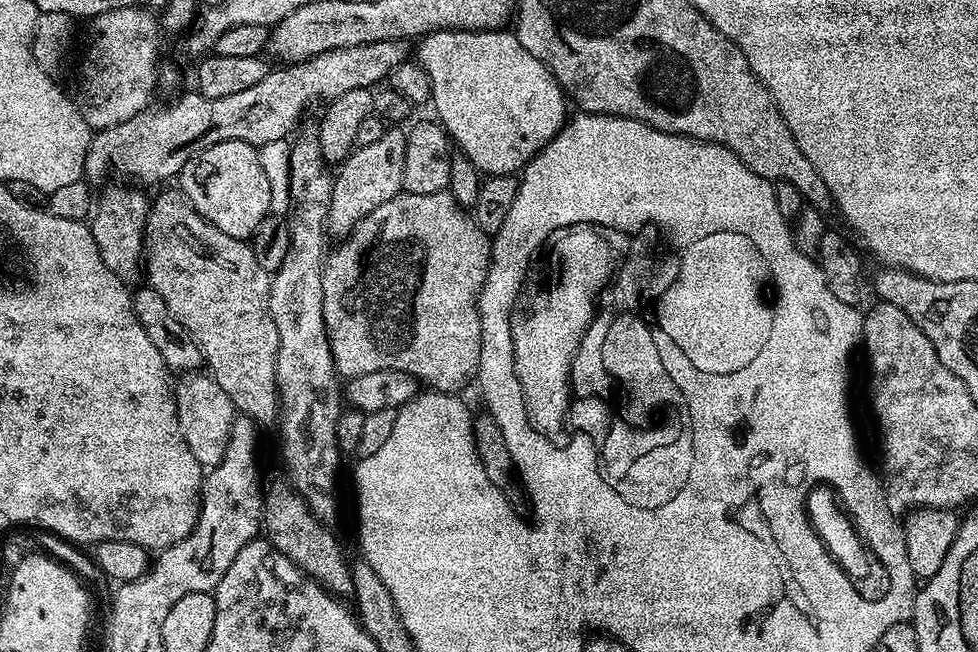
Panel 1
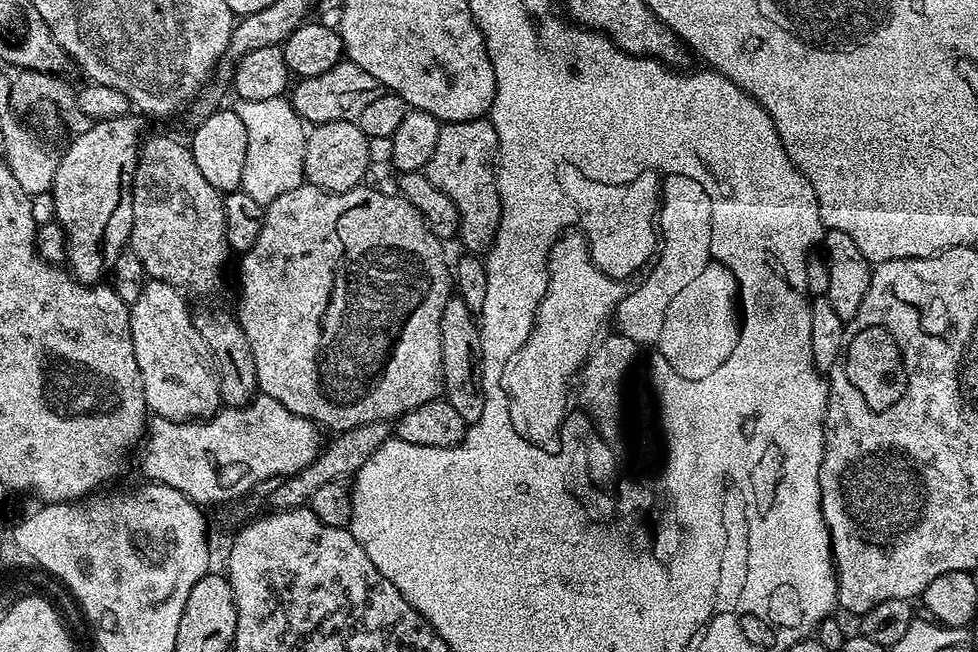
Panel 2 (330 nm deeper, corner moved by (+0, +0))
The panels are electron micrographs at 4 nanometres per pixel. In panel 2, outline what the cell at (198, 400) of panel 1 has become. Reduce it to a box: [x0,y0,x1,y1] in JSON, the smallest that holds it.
[130,279,220,420]

